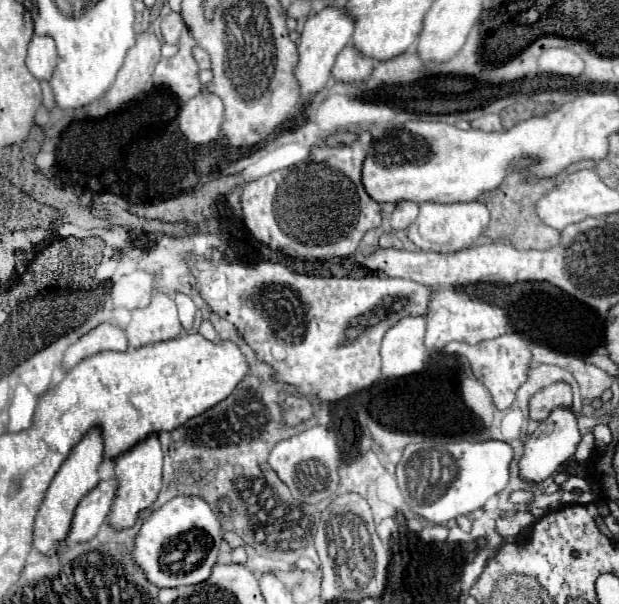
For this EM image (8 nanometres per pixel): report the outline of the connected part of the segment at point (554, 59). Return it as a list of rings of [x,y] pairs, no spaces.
[[[547,48],[541,56],[541,72],[579,76],[583,72],[583,60],[579,54],[567,48]]]

